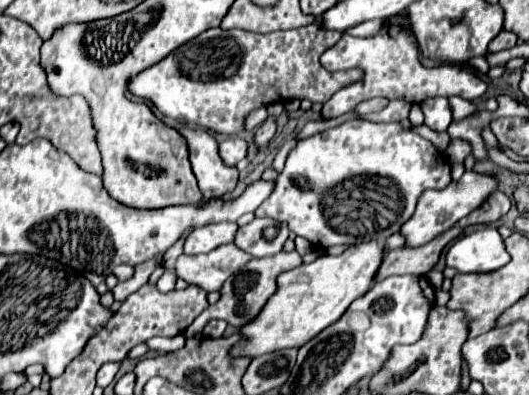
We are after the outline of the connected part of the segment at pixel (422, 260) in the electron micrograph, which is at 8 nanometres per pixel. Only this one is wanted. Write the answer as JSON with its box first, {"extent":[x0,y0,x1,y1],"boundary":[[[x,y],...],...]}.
{"extent":[373,227,463,283],"boundary":[[[451,227],[427,245],[403,247],[403,249],[389,251],[383,257],[383,263],[381,263],[373,281],[377,283],[377,281],[383,281],[385,277],[391,277],[391,275],[425,275],[425,273],[429,273],[431,267],[437,263],[443,247],[449,241],[453,241],[455,237],[459,237],[461,233],[463,233],[461,227]]]}

